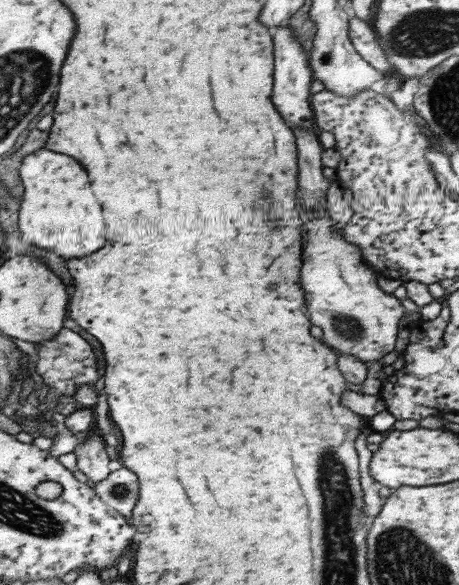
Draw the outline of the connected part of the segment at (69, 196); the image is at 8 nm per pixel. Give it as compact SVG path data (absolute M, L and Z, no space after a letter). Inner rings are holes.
M41 148L28 154L19 169L24 182L21 230L25 240L39 248L53 250L67 260L93 254L107 244L103 208L97 202L89 174L79 160Z

